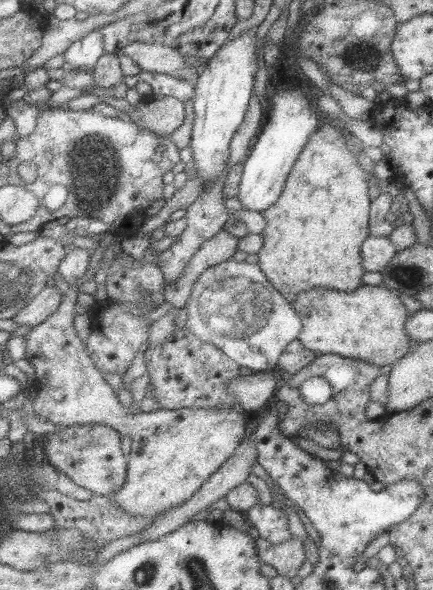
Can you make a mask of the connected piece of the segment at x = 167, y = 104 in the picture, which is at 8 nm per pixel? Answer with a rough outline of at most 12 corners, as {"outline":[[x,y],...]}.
{"outline":[[146,95],[126,113],[129,120],[161,136],[186,119],[177,97]]}

